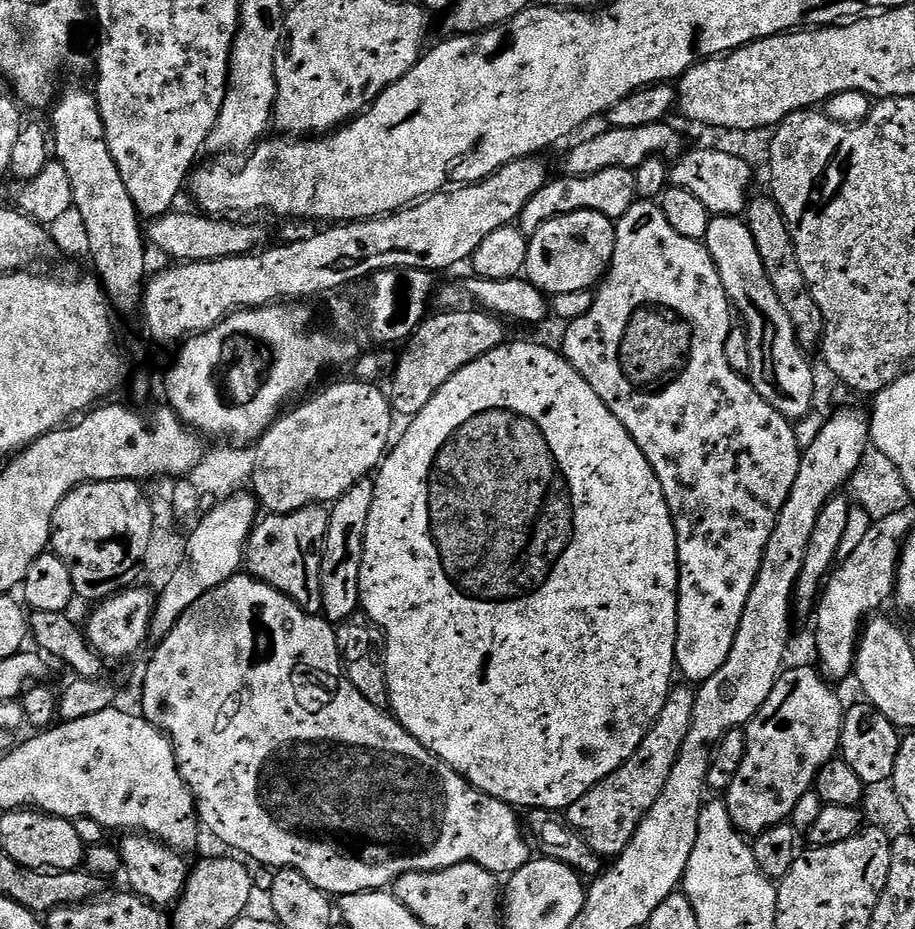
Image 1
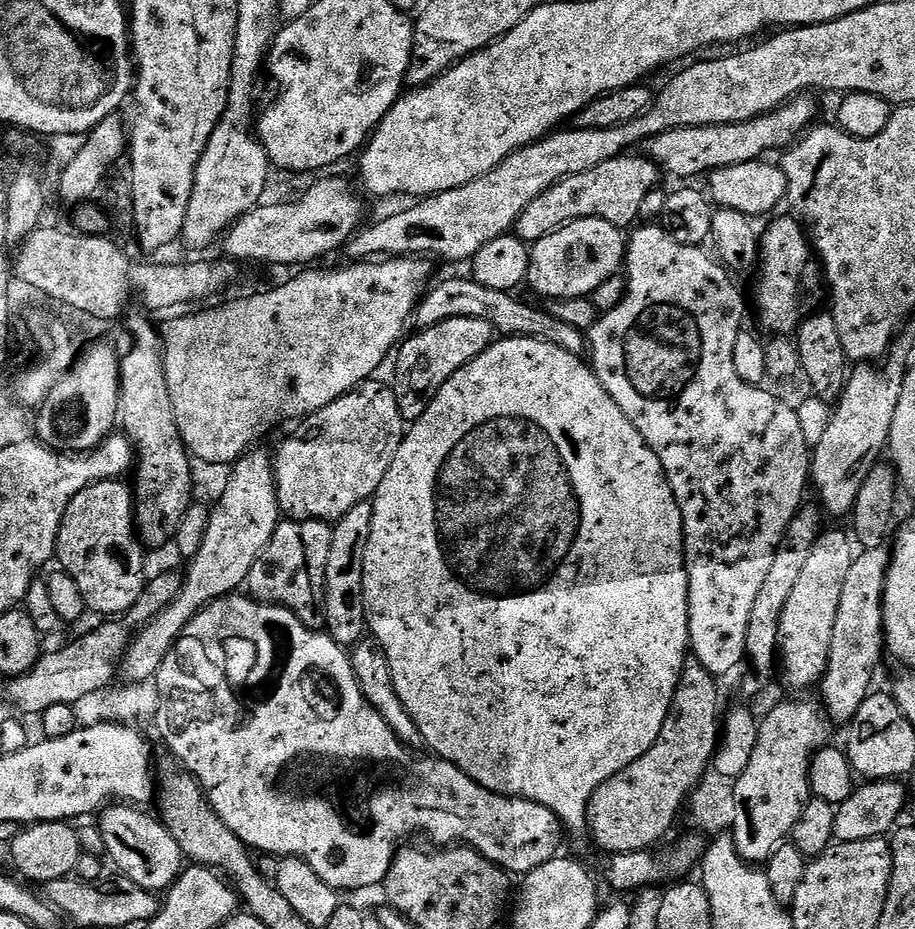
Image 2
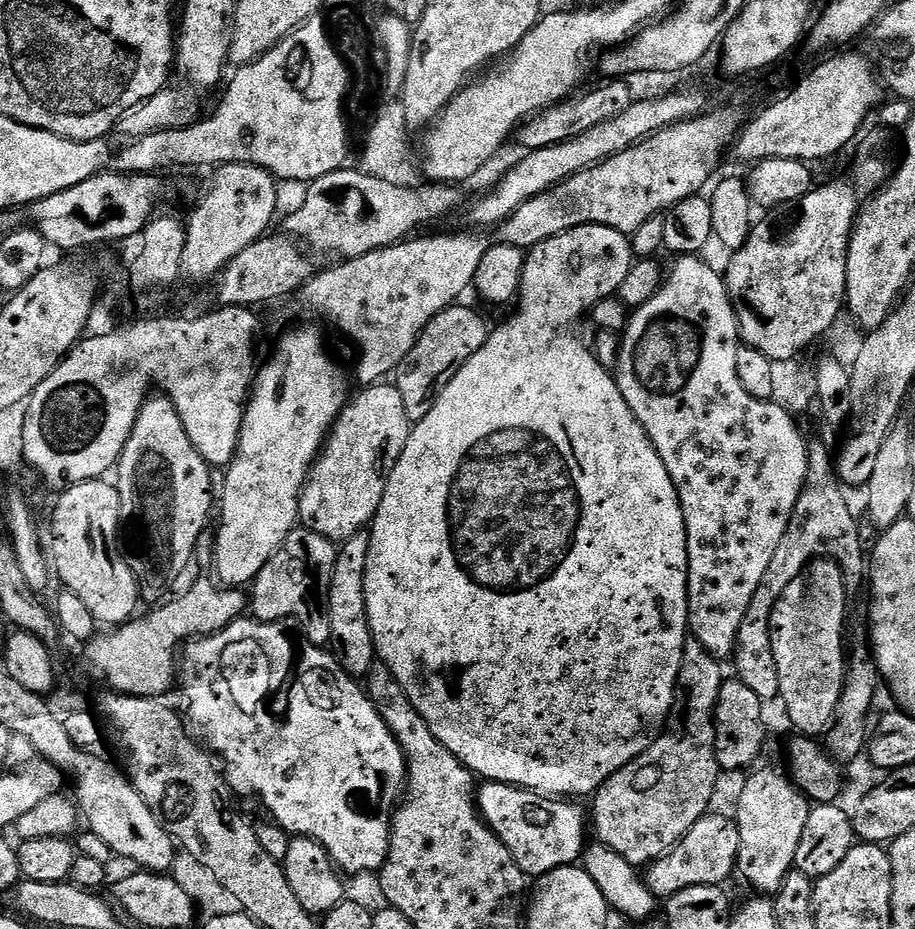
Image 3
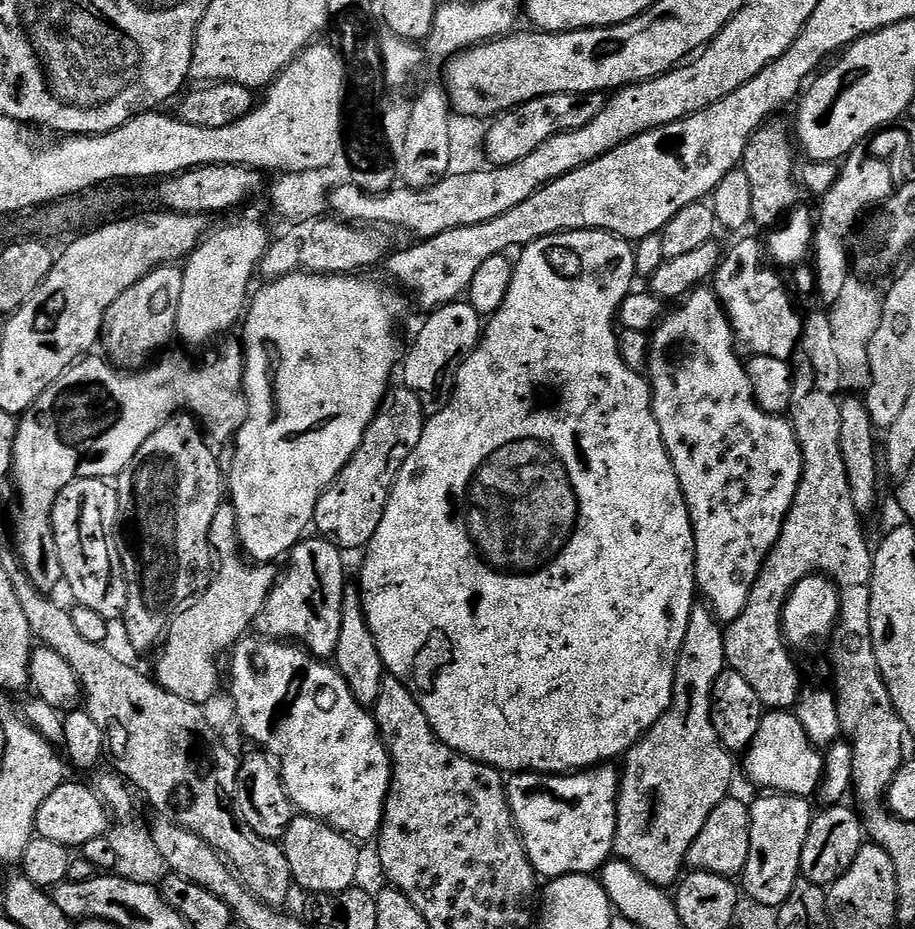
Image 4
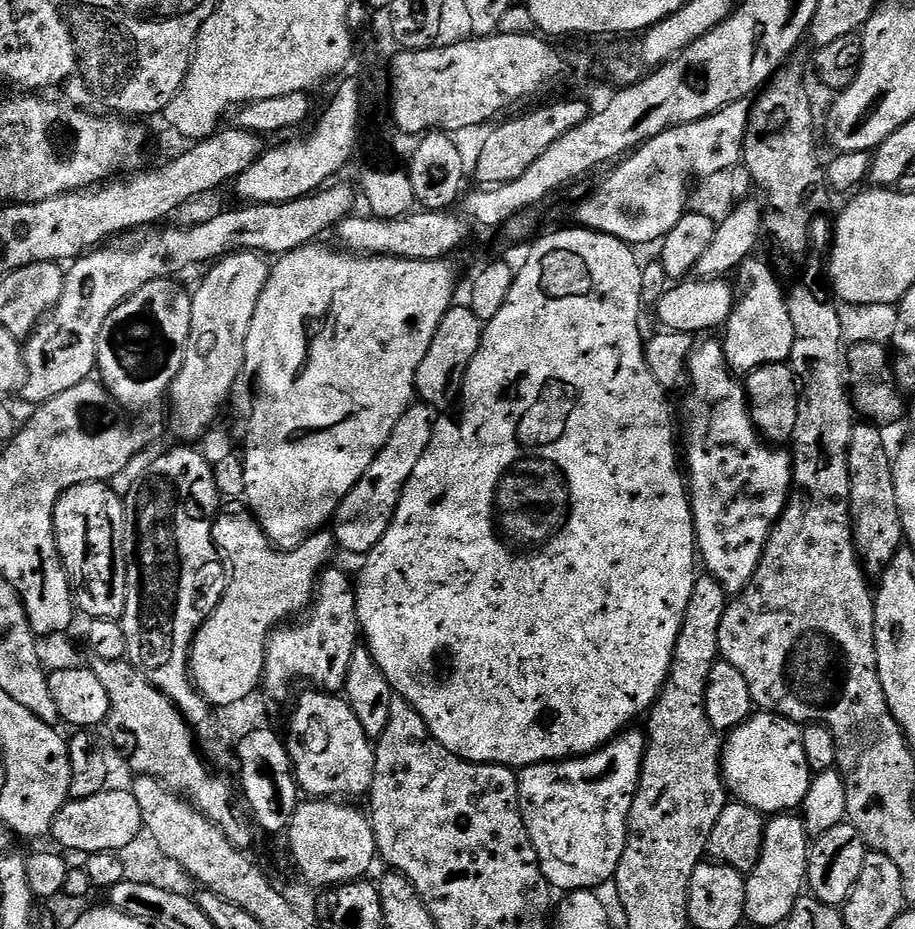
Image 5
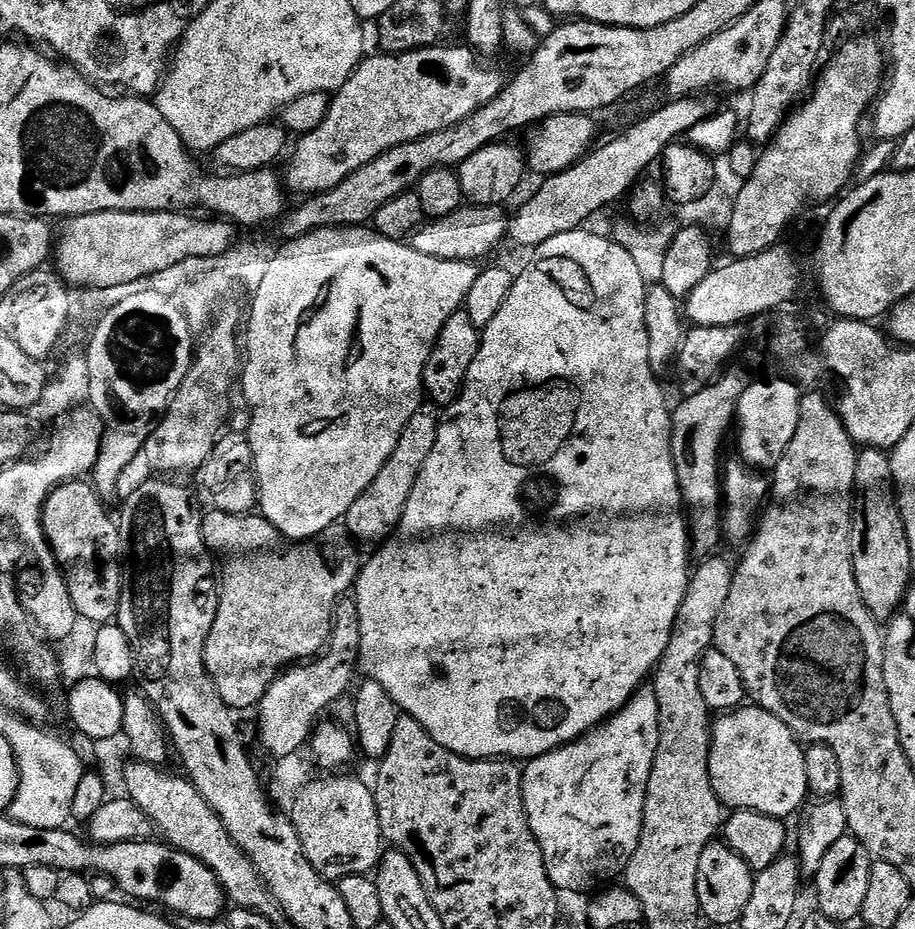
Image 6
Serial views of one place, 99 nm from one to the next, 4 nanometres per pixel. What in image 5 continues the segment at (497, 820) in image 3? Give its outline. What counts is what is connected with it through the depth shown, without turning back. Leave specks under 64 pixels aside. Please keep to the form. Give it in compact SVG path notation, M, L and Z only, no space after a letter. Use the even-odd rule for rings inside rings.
M625 730L611 740L610 743L604 745L596 752L590 752L583 758L573 758L570 760L562 760L559 762L549 762L546 764L531 764L528 768L521 768L518 772L520 782L520 809L522 810L522 818L526 822L526 830L530 834L530 842L534 846L534 850L540 859L540 869L544 871L544 876L548 880L549 885L553 889L559 890L561 893L569 894L579 889L596 890L599 884L604 884L615 877L618 870L618 862L622 858L622 854L628 851L628 818L632 815L632 803L636 797L638 790L638 782L640 781L640 771L642 770L642 762L644 761L644 750L646 747L646 736L643 731L632 732L633 730Z

